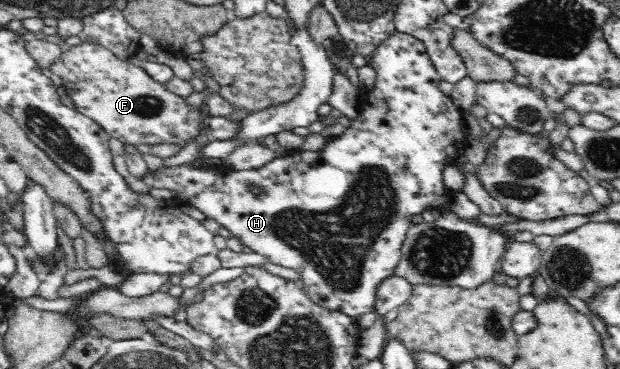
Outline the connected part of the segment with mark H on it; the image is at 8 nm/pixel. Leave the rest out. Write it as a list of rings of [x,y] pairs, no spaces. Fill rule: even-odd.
[[[394,29],[376,47],[370,66],[375,70],[376,80],[373,82],[372,87],[360,91],[357,103],[358,115],[351,121],[350,126],[344,130],[342,136],[336,136],[336,138],[326,141],[326,146],[320,152],[309,152],[308,150],[288,151],[284,157],[277,157],[261,168],[232,170],[229,174],[226,173],[226,170],[224,172],[220,172],[220,170],[205,170],[192,164],[172,168],[163,166],[160,171],[148,172],[144,176],[146,187],[180,192],[183,201],[204,212],[208,218],[216,220],[232,234],[231,236],[239,238],[244,246],[248,246],[257,254],[265,256],[272,264],[298,270],[300,275],[302,275],[299,284],[312,301],[327,306],[332,310],[344,311],[344,314],[348,314],[348,316],[353,318],[359,314],[374,310],[380,282],[386,280],[389,276],[395,275],[402,261],[404,240],[406,240],[408,230],[414,224],[412,218],[420,213],[425,215],[426,208],[439,210],[442,206],[451,203],[454,192],[446,188],[442,174],[444,174],[446,166],[458,161],[470,147],[472,138],[465,132],[467,125],[464,121],[464,114],[466,112],[456,106],[452,99],[446,97],[438,87],[438,82],[441,80],[440,73],[436,70],[424,43],[419,38],[416,38],[415,35]]]

